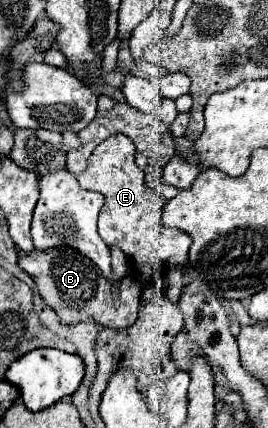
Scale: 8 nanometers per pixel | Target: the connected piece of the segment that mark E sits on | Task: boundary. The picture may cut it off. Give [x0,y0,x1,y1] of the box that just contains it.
[77,133,191,285]

